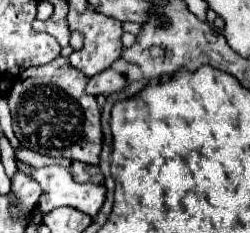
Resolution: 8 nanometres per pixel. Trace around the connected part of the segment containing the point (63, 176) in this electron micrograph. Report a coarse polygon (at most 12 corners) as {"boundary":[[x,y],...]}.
{"boundary":[[18,166],[42,186],[38,212],[70,206],[96,216],[106,188],[78,184],[62,166]]}

